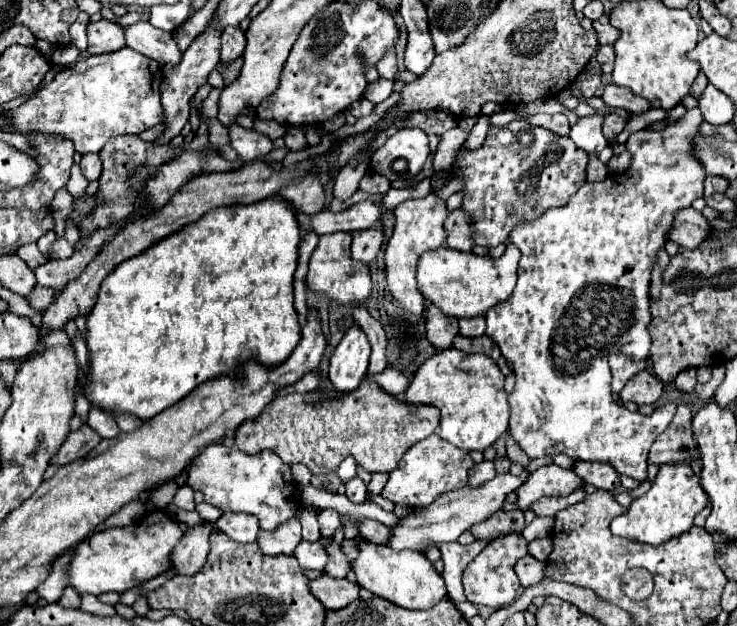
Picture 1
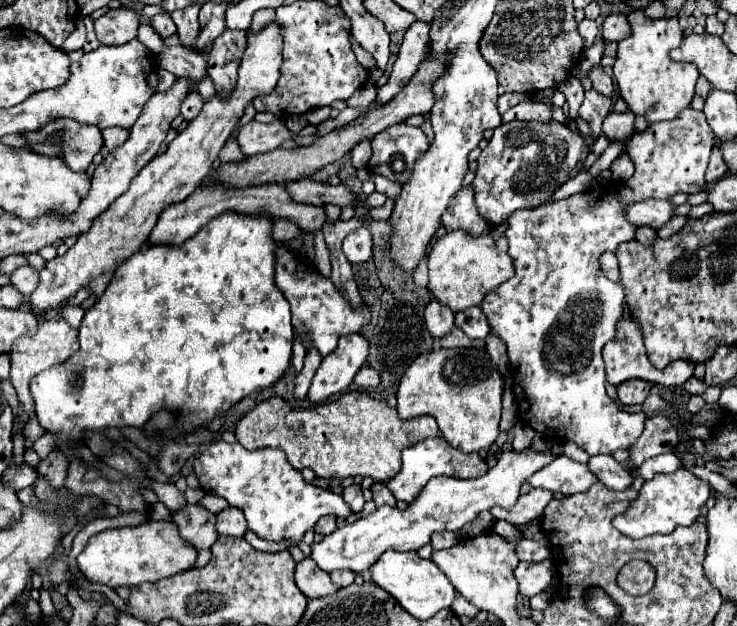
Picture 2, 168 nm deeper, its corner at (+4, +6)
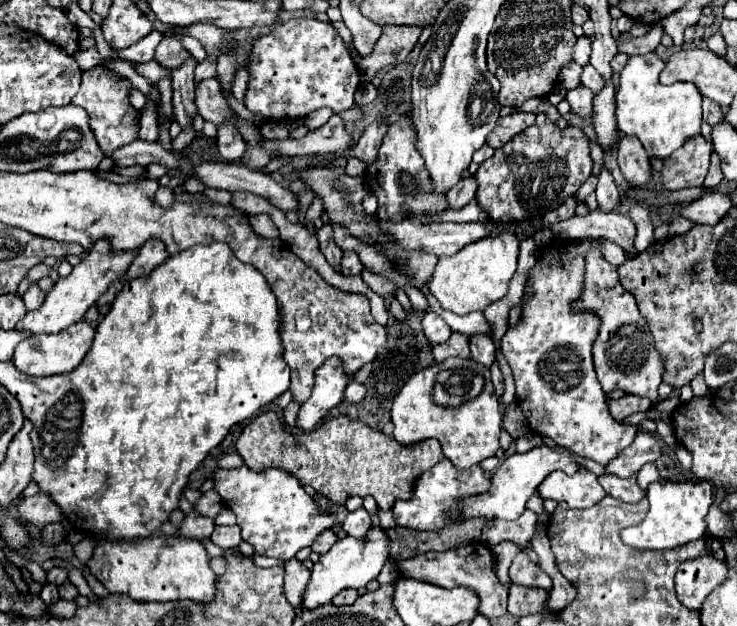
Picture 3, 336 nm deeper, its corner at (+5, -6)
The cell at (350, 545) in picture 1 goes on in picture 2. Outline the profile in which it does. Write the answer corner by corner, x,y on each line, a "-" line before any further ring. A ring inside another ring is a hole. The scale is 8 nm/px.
527,448
521,454
515,454
511,450
503,452
497,464
489,468
487,474
481,478
459,480
449,476
435,476
427,482
423,492
405,510
381,506
369,516
361,516
355,522
337,528
335,532
327,534
321,542
313,542
311,560
325,572
333,572
339,568
363,572
387,550
397,550
397,552
419,550
421,546
431,542
431,536
435,532
461,530
467,522
473,522
483,510
491,510
493,506
511,508
519,498
519,488
523,486
523,482
539,468
547,466
551,460
553,456
549,452
539,454

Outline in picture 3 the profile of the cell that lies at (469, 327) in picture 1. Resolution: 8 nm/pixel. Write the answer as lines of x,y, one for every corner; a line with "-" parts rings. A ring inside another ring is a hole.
478,334
478,336
472,336
470,338
470,350
472,350
472,360
484,364
486,368
490,368
494,364
494,342
490,336
484,336
484,334

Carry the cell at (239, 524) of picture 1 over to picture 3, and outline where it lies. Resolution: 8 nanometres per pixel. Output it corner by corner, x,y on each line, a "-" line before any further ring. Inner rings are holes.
216,526
210,540
220,548
236,548
242,542
240,528
238,526

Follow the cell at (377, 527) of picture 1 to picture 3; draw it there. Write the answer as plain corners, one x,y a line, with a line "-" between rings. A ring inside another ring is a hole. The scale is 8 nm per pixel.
248,466
238,470
218,470
214,482
214,490
228,502
238,518
242,540
250,542
256,554
280,558
284,562
292,560
300,548
310,546
320,532
334,526
334,516
320,512
298,480
278,468
268,468
264,472
254,472

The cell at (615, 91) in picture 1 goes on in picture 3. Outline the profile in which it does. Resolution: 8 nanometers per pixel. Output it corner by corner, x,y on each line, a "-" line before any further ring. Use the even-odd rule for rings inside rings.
586,64
582,70
582,84
586,84
594,94
598,94
602,90
604,80
602,80
602,76
598,76
598,72
590,64

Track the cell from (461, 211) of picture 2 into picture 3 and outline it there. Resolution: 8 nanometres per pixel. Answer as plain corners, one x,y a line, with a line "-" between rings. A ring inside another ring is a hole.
474,176
470,178
462,178
454,188
450,188
448,192
448,204
450,208
458,210
462,206
466,206
474,196
476,196
476,188
478,188
478,182
474,180

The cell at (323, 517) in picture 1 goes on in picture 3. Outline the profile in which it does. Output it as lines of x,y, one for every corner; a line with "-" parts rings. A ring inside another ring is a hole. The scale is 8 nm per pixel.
324,530
322,534
318,534
318,538
312,542
312,550
314,552
318,552
318,554
326,554
332,546
334,546
334,542
338,540
338,536
332,532
332,530

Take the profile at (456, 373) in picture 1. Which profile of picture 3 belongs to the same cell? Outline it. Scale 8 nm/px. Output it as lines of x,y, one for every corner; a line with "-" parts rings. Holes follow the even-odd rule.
450,358
442,364
434,364
430,368
424,368
416,372
400,390
400,394
394,398
392,404
392,424
394,424
394,440
398,444
412,446
416,442
436,438
442,446
444,456
454,464
454,468
464,470
474,464
480,464
482,460
490,458
496,454
500,448
500,424
502,424
502,412
500,404
494,396
492,380
490,380
490,370
486,366
474,362
474,360
462,360
462,358
-
442,370
450,370
456,374
466,374
466,378
476,378
480,376
484,380
482,390
474,396
464,400
460,406
440,406
434,402
434,384
436,376

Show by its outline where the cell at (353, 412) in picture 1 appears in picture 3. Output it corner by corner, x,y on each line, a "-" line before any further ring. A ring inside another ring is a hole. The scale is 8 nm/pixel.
262,412
260,416
256,416
242,430
242,434
236,442
236,450
244,458
244,462
250,470
262,472
266,468
280,468
280,470
292,474
294,478
298,478
298,482
302,486
312,486
318,494
326,496
328,500
332,500
338,506
344,506
350,496
360,496
360,498
372,496
382,510
390,510
396,500
410,500
414,482
422,476
422,472
436,466
442,458
442,450
436,440
424,440
414,446
402,446
392,436
384,436
382,432
372,430
370,426
366,426
358,420
348,420
346,416
330,418
310,432
292,434
280,424
280,420
274,412

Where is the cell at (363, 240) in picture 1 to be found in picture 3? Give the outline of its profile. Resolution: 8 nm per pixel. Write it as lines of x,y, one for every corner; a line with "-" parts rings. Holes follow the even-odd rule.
348,250
342,254
342,274
344,276
356,276
362,270
362,262
354,250

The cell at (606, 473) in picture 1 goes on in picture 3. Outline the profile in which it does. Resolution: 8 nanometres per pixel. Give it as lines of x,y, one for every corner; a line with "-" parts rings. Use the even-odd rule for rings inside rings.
600,476
602,488
612,496
622,502
640,502
646,496
646,490
638,486
636,476
630,478
618,478
618,476

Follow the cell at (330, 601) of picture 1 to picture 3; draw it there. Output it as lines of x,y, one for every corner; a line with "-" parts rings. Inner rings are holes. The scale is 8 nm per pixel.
288,560
284,564
286,576
284,576
284,592
288,602
298,610
298,604
302,604
302,592
306,588
306,580
310,580
310,570
298,560

